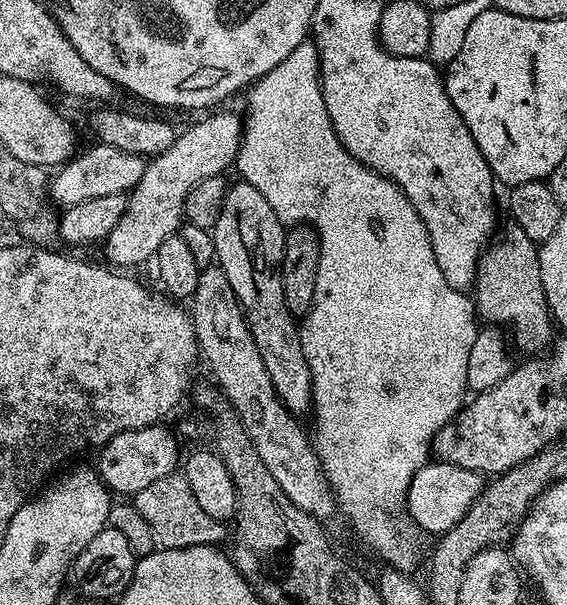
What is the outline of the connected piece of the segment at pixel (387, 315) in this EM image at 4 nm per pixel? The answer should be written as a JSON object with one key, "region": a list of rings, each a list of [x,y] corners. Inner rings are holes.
{"region":[[[309,38],[298,42],[298,47],[289,54],[283,62],[278,62],[278,66],[274,66],[274,70],[270,70],[270,74],[266,74],[262,79],[257,80],[251,85],[250,91],[252,93],[248,96],[248,117],[243,117],[242,123],[244,126],[244,137],[240,140],[240,149],[236,155],[236,162],[234,165],[235,171],[240,171],[239,179],[243,183],[254,186],[262,194],[262,198],[266,198],[266,202],[270,202],[270,206],[274,210],[274,214],[278,214],[280,223],[285,226],[311,226],[316,229],[316,233],[320,235],[320,261],[318,262],[318,286],[314,286],[314,302],[312,308],[309,310],[308,315],[303,317],[302,327],[300,328],[300,341],[302,342],[302,350],[306,354],[306,362],[310,366],[310,378],[312,379],[312,402],[314,405],[314,413],[316,412],[316,418],[318,420],[318,428],[316,430],[316,438],[314,434],[314,449],[317,456],[320,458],[320,464],[324,468],[324,475],[331,481],[332,495],[336,498],[336,507],[341,513],[345,512],[348,515],[348,520],[352,523],[352,528],[356,531],[356,536],[369,548],[372,552],[377,552],[382,559],[385,560],[385,565],[391,566],[396,570],[408,570],[408,567],[416,560],[416,555],[420,552],[420,544],[416,541],[418,537],[418,529],[412,522],[412,517],[408,515],[406,511],[406,505],[408,502],[408,487],[410,482],[416,474],[418,474],[420,468],[429,463],[430,456],[428,451],[433,451],[434,441],[436,435],[449,424],[452,419],[458,415],[460,409],[464,407],[466,403],[466,395],[469,391],[468,383],[466,382],[466,365],[470,358],[470,346],[474,346],[474,338],[478,331],[478,308],[471,299],[468,300],[463,291],[458,288],[452,288],[450,282],[446,282],[446,278],[442,278],[442,270],[438,270],[438,262],[434,258],[434,246],[430,246],[430,234],[426,234],[426,226],[422,222],[422,218],[418,218],[418,210],[414,210],[414,206],[410,206],[410,198],[406,198],[406,194],[393,180],[388,180],[380,172],[375,172],[374,169],[368,168],[359,160],[354,158],[346,150],[346,146],[342,146],[342,142],[338,138],[338,134],[334,130],[334,126],[330,122],[330,114],[326,110],[326,102],[324,101],[324,95],[320,89],[320,55],[316,49],[315,39]]]}

